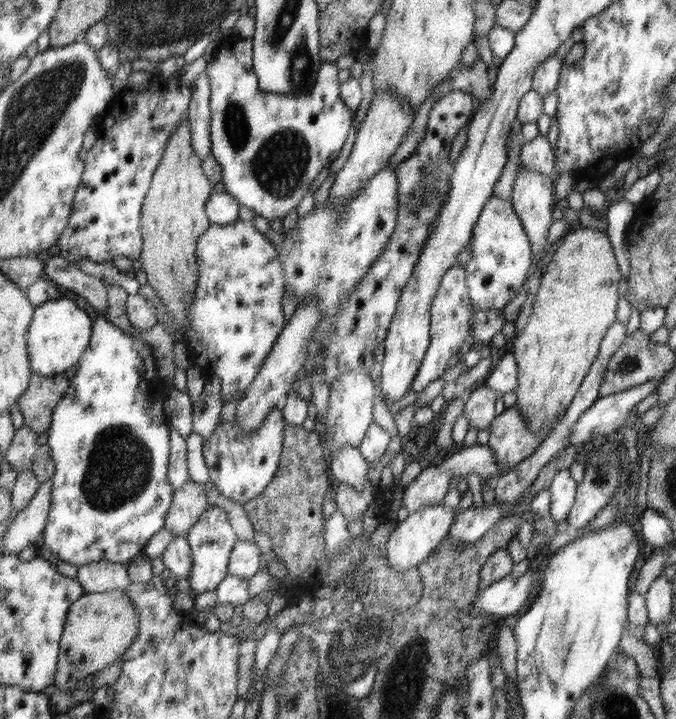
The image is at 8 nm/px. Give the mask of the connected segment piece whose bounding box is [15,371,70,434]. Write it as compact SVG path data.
M32 371L30 387L15 404L25 418L25 426L38 434L48 432L50 420L54 418L50 408L58 406L68 390L68 380L64 375L47 377Z

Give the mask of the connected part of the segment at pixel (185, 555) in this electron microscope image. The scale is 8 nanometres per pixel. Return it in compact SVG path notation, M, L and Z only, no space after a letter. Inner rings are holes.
M176 535L164 549L161 559L170 580L188 579L192 571L192 552L187 535Z

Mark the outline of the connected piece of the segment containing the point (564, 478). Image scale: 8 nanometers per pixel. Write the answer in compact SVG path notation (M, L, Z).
M560 470L547 489L551 496L550 513L554 521L560 522L566 519L575 503L578 490L576 480L572 478L570 470Z

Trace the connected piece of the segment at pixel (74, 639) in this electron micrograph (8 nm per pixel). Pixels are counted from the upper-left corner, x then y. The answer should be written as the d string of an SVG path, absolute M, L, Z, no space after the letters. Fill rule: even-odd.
M125 590L88 593L71 604L60 642L59 669L54 686L60 690L75 688L77 681L110 667L119 656L127 654L136 642L139 609Z

